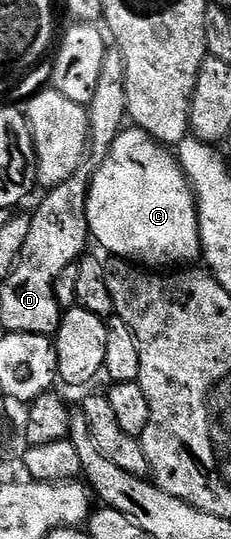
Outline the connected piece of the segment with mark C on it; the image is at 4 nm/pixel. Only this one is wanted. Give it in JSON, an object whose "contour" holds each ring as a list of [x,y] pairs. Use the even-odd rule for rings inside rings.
{"contour":[[[124,128],[119,131],[117,140],[113,140],[113,144],[107,147],[107,155],[98,163],[99,167],[94,167],[91,175],[91,185],[87,187],[87,228],[90,237],[94,241],[96,238],[111,253],[111,256],[114,256],[116,259],[126,260],[143,268],[183,268],[188,264],[194,263],[191,261],[194,258],[198,259],[203,249],[203,242],[199,238],[199,207],[195,201],[194,189],[184,173],[178,157],[172,151],[170,154],[167,150],[170,149],[164,143],[151,138],[144,130]]]}

